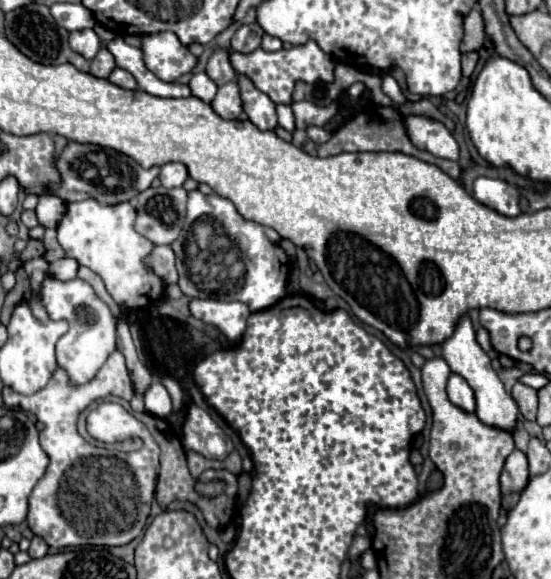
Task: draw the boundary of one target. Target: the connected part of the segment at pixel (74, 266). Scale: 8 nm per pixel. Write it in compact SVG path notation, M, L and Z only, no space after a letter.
M60 258L60 260L50 262L50 276L58 280L76 278L76 270L78 270L78 262L74 262L72 258Z

